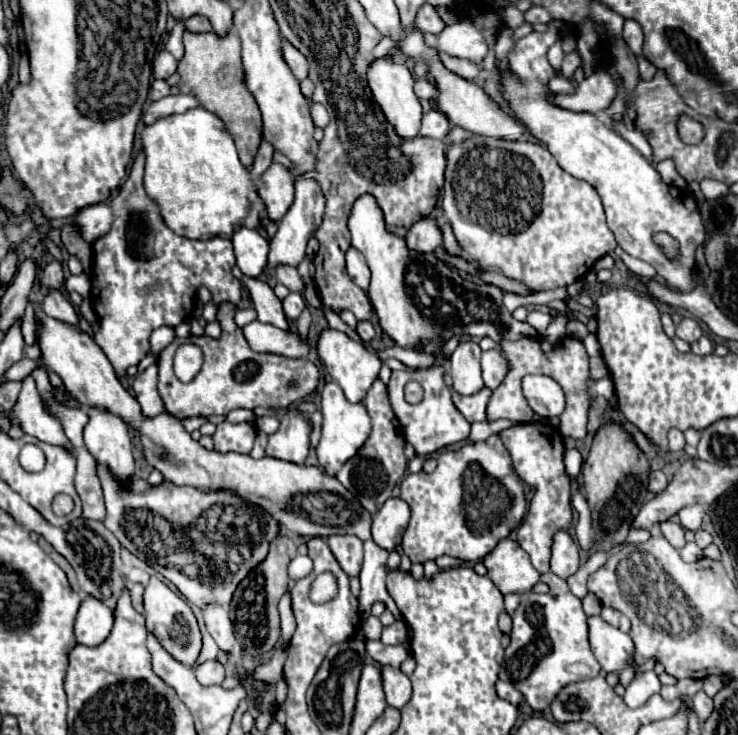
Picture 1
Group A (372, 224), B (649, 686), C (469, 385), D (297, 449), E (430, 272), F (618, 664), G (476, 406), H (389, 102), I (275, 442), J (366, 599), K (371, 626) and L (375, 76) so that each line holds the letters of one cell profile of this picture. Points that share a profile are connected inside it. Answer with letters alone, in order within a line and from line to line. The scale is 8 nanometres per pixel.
A E
B
C
D I
F
G
H L
J
K

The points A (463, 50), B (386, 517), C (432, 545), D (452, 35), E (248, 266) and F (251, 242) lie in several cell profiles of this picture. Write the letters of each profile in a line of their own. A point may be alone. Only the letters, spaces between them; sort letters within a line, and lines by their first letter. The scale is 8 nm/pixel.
A D
B
C
E F

